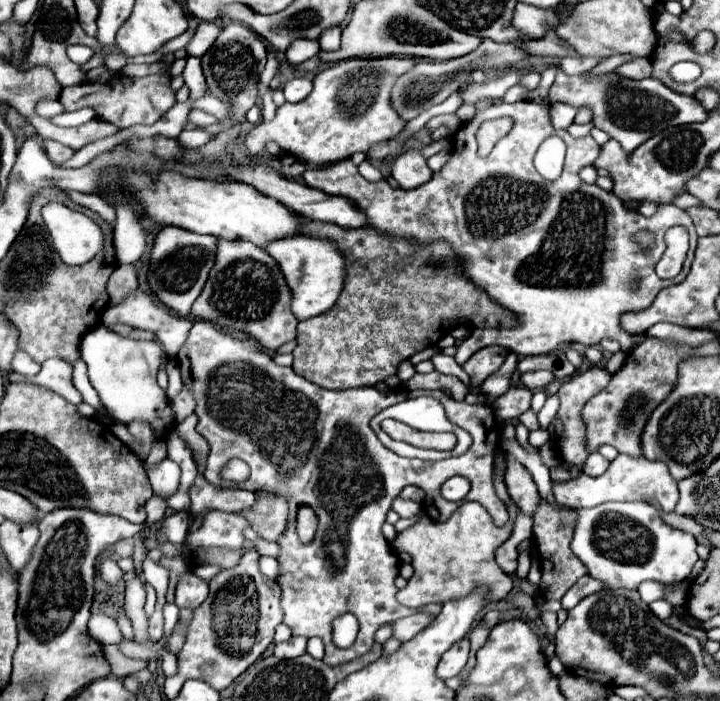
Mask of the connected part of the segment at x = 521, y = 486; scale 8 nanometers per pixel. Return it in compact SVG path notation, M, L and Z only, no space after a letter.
M507 454L505 484L507 484L509 496L517 504L517 508L527 516L535 516L535 512L539 508L539 500L541 500L537 494L537 486L533 482L529 470L511 454Z

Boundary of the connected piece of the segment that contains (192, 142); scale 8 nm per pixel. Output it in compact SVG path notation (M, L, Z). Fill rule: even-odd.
M185 130L179 140L189 146L189 148L199 148L199 146L205 146L209 140L213 140L215 134L209 132L209 130Z

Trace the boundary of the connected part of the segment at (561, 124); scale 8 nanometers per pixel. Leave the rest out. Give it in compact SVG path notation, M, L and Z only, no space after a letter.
M551 104L549 106L549 116L551 116L551 124L555 130L559 128L569 128L573 124L577 110L571 106L563 106L563 104Z

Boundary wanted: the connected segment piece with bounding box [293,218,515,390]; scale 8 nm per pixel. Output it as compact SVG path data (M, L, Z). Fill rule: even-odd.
M309 218L301 220L299 234L311 238L323 238L337 244L339 254L345 258L345 282L337 302L325 314L313 316L299 322L297 326L297 348L293 350L293 370L305 380L329 388L347 390L361 386L375 386L389 376L397 374L397 366L409 360L419 350L437 344L455 326L513 326L515 318L495 306L483 290L467 282L461 274L459 260L447 244L431 244L427 248L413 248L407 240L393 240L377 234L371 228L341 228L329 222L315 222Z

